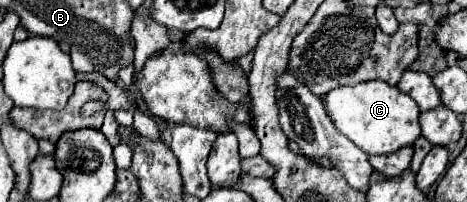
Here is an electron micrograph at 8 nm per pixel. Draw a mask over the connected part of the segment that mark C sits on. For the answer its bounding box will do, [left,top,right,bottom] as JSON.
[324,80,422,154]

